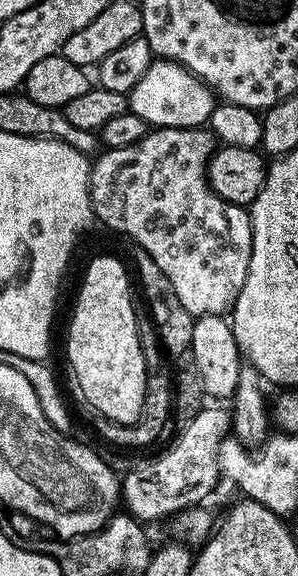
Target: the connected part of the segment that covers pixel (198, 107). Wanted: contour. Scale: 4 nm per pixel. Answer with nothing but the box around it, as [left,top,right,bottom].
[128,59,216,128]

